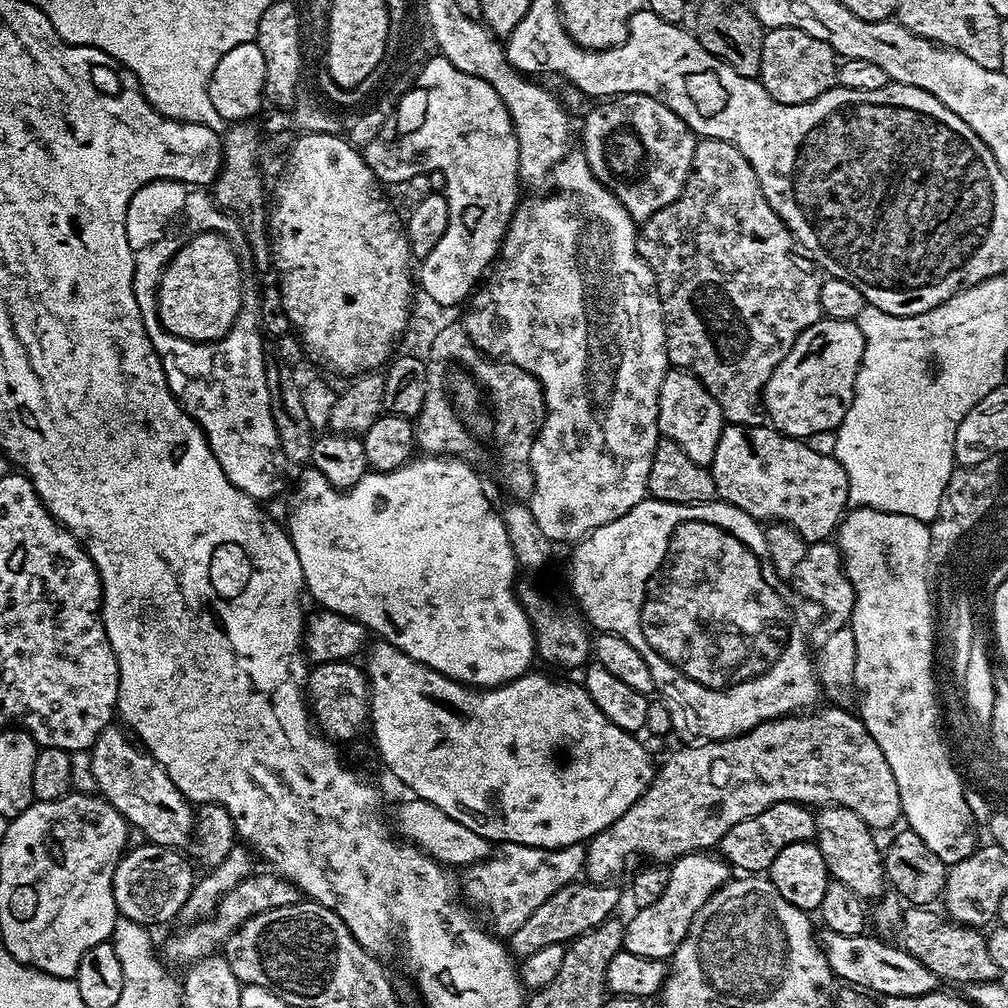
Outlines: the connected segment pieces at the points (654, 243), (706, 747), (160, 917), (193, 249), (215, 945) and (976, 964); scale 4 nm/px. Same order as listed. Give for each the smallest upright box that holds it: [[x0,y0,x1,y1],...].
[[636,139,822,425],[583,706,901,884],[112,842,194,926],[154,230,244,343],[163,871,302,966],[898,906,1002,986]]

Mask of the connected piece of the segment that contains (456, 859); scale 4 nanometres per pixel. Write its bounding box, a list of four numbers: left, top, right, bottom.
[395,798,494,866]

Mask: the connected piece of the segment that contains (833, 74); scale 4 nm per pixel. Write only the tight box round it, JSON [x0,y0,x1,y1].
[758,28,838,104]

